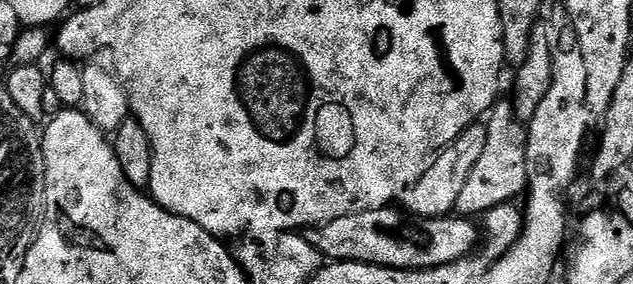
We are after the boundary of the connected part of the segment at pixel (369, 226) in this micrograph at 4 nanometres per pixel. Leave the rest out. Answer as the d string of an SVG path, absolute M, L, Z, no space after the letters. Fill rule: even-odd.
M399 207L375 208L365 212L346 214L326 222L318 228L307 229L310 243L317 248L321 257L328 262L358 262L377 264L383 268L437 268L477 251L482 232L471 219L456 214L446 216L414 216Z

